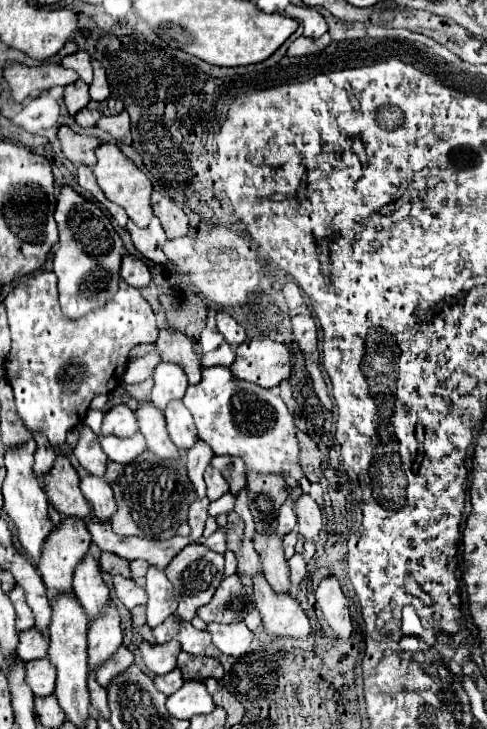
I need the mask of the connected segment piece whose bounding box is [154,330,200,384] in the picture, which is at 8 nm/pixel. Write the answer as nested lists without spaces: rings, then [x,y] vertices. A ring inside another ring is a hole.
[[[162,330],[158,334],[158,340],[154,342],[156,352],[160,354],[162,362],[174,362],[180,364],[182,370],[186,372],[190,384],[200,382],[200,360],[198,356],[194,358],[194,348],[192,342],[184,334],[172,334]]]

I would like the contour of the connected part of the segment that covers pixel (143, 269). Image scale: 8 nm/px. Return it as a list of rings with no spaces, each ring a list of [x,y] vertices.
[[[124,256],[122,258],[122,270],[120,270],[120,274],[122,274],[126,284],[130,284],[130,286],[134,286],[138,290],[144,290],[150,284],[150,270],[138,258]]]

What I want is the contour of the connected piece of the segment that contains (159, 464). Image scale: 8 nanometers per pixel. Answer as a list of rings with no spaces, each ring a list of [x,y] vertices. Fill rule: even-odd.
[[[142,452],[130,464],[108,462],[104,480],[114,490],[118,504],[116,514],[110,524],[120,536],[142,536],[154,540],[168,540],[176,534],[176,528],[186,522],[188,506],[194,502],[194,488],[186,476],[186,466],[182,460],[160,460],[152,452]]]

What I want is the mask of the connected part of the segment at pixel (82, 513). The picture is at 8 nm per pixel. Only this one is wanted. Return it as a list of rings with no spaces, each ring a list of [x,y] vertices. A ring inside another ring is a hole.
[[[58,456],[52,470],[44,478],[48,502],[64,516],[96,520],[94,512],[90,512],[90,504],[86,504],[86,498],[78,488],[78,482],[80,478],[72,468],[68,456]]]

